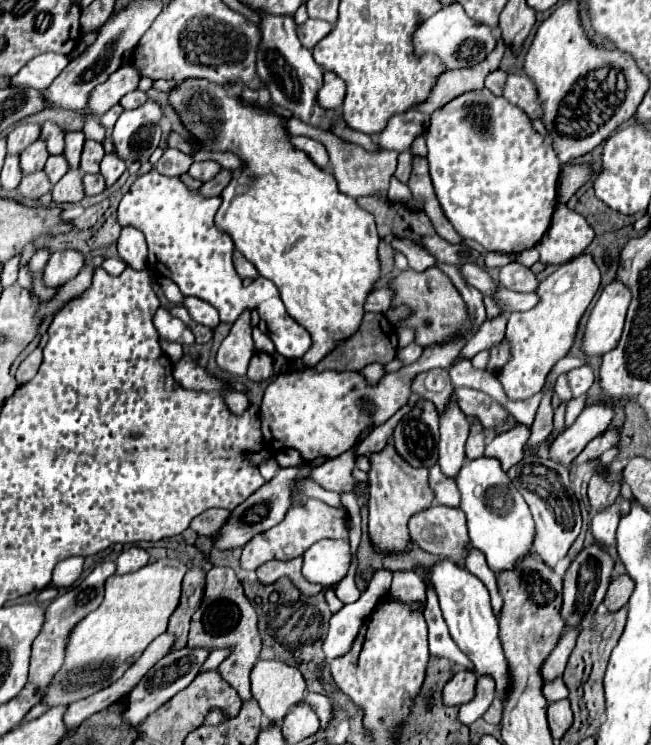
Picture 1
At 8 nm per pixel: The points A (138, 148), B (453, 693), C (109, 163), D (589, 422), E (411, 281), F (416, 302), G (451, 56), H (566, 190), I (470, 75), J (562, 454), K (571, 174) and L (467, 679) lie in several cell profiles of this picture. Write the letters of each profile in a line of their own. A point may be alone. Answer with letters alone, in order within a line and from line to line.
A
B L
C
D J
E F
G
H K
I

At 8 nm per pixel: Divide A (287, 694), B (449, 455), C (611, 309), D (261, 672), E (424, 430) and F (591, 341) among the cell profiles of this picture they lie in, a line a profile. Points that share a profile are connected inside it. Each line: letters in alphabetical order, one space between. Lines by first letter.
A D
B
C F
E

